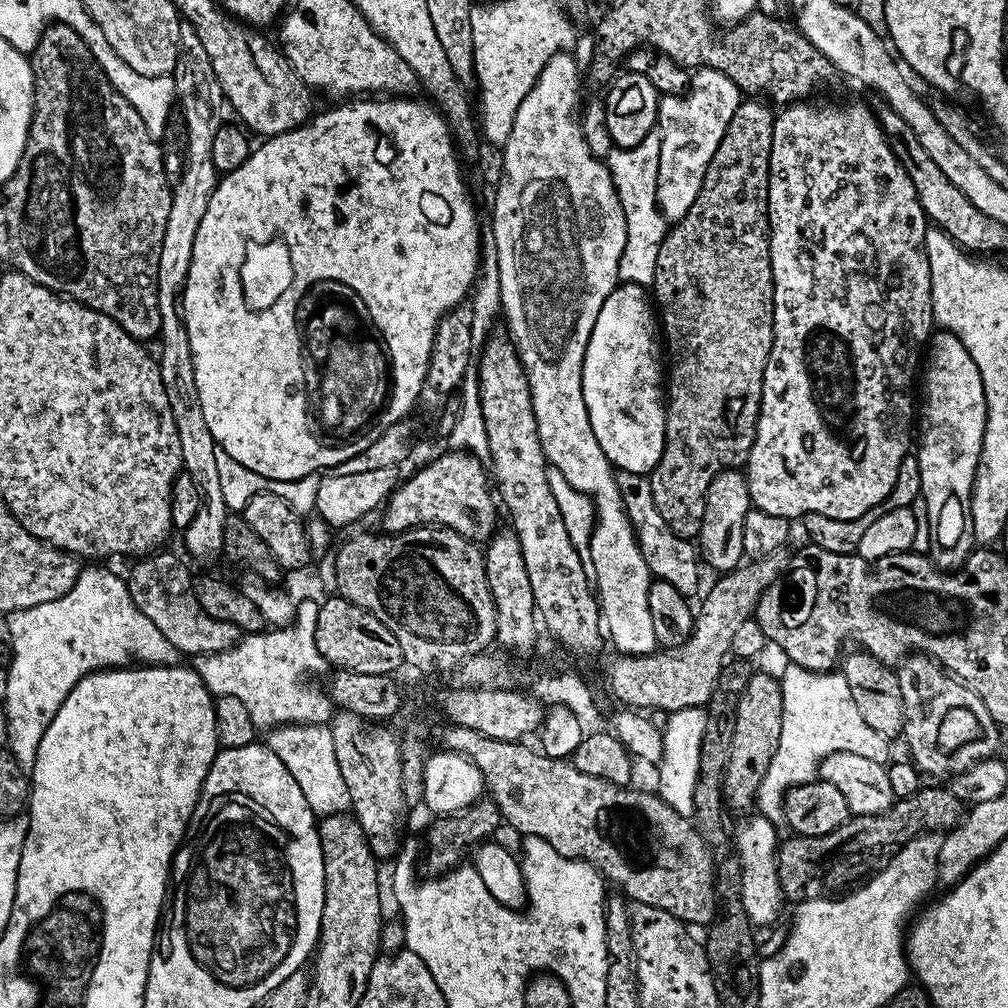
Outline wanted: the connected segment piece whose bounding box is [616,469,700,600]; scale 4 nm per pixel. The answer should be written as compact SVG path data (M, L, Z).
M624 469L616 472L619 493L622 494L623 506L632 524L636 540L639 542L640 553L646 561L647 568L653 577L670 582L678 592L689 600L693 599L700 589L700 556L697 547L685 537L675 535L662 514L654 506L653 486L647 473L630 472Z

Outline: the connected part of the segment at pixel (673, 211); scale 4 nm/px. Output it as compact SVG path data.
M701 67L691 77L691 87L683 95L659 97L659 127L664 127L660 136L660 157L656 179L656 203L659 204L665 221L675 222L688 213L690 206L704 189L706 170L734 110L738 110L742 93L738 85L716 68Z

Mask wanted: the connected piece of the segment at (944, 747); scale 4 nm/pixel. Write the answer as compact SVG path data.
M909 654L895 673L904 699L902 740L908 743L910 759L921 773L952 778L974 768L977 760L997 755L1001 729L996 720L990 718L982 698L949 674L943 664L930 656Z

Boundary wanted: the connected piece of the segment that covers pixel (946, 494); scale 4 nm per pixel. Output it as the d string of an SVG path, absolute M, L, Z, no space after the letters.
M933 331L928 337L926 364L927 360L928 373L924 376L924 413L921 416L919 413L918 416L922 510L928 515L928 539L932 563L941 570L955 570L963 565L964 559L973 552L977 543L976 535L972 533L972 487L976 481L976 467L984 445L988 407L982 386L982 374L978 374L978 366L974 366L974 358L970 358L966 346L962 346L962 342L953 332Z

